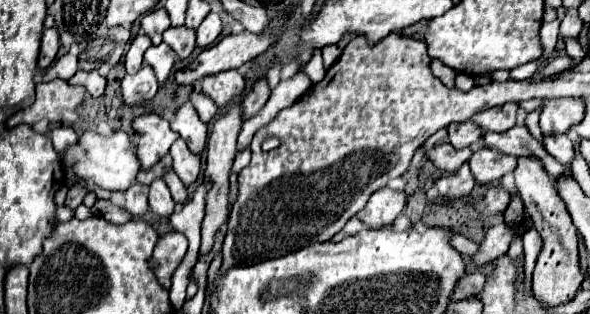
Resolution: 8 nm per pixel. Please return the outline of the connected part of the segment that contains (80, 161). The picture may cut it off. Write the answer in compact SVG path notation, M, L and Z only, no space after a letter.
M85 130L79 136L77 144L63 150L59 154L59 158L61 158L65 170L73 170L77 174L77 178L93 182L105 190L121 190L121 192L127 190L135 182L137 172L141 170L141 164L137 162L129 136L123 130L115 130L111 136L101 136L97 132Z

